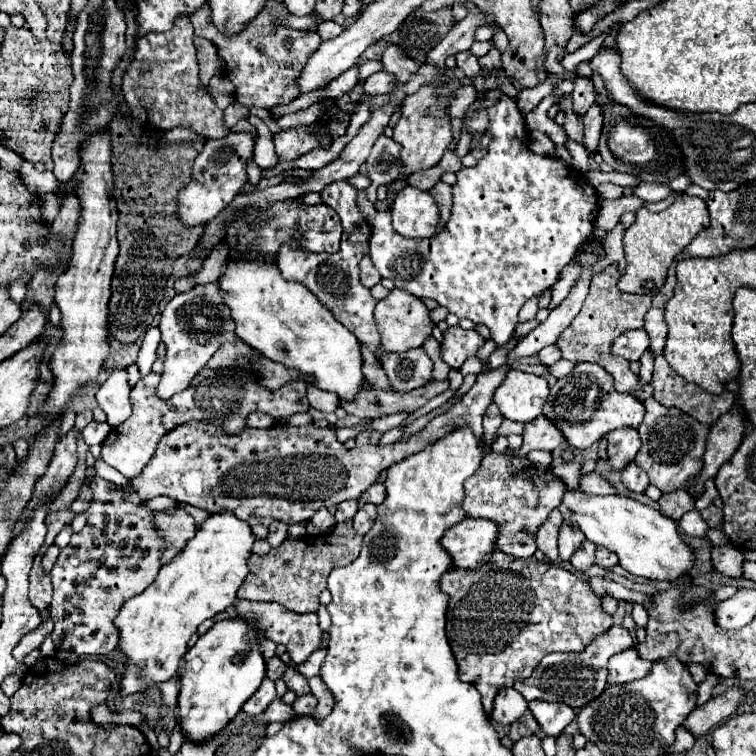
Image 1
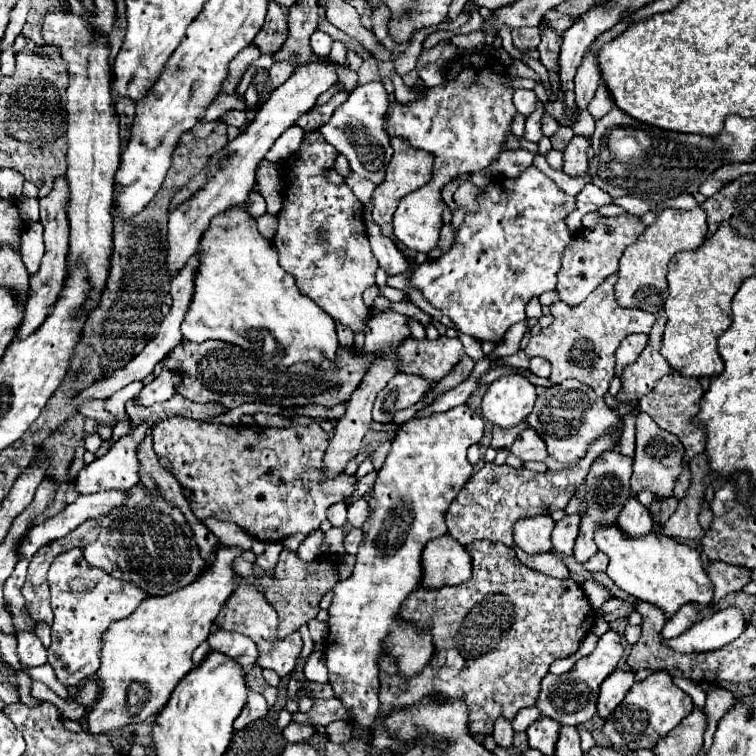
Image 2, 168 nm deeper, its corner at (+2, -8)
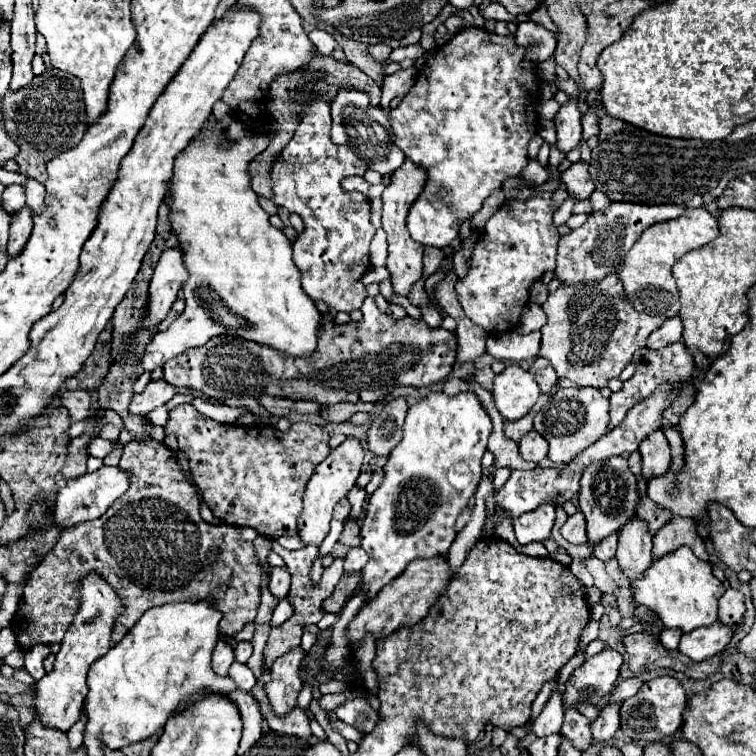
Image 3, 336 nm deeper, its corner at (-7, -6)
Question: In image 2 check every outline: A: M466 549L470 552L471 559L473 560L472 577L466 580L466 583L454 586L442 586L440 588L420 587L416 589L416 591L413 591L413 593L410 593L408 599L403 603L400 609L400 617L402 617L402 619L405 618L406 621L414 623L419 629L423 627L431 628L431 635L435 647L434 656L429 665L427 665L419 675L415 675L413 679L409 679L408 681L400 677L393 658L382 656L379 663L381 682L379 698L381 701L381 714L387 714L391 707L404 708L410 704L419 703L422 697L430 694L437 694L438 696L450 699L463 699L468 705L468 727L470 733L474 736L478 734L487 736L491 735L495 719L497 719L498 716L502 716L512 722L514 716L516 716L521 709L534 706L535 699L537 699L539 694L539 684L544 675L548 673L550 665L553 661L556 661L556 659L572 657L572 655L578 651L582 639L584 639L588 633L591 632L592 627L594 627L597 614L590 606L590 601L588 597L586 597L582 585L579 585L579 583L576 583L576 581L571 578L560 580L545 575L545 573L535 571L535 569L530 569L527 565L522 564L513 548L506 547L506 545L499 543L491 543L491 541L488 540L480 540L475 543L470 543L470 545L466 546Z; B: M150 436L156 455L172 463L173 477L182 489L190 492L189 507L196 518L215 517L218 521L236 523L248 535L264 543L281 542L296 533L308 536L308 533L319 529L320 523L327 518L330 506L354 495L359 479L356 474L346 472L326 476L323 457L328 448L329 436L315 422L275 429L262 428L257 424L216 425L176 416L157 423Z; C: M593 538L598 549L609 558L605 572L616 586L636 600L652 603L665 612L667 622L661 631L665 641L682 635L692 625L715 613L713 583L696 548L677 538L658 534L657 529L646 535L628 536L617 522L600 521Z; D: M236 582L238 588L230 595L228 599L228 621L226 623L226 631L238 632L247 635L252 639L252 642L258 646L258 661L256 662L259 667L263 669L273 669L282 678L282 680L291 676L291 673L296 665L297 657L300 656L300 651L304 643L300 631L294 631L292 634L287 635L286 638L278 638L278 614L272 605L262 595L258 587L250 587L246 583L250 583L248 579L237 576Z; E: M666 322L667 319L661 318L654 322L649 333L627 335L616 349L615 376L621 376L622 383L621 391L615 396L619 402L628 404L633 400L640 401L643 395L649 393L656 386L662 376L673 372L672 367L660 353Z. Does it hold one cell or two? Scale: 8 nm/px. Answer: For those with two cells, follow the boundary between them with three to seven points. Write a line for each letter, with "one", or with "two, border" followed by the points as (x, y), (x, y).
A: one
B: one
C: two, border (712, 604), (710, 603), (700, 608), (695, 603), (684, 603), (667, 618)
D: one
E: two, border (647, 334), (647, 342), (639, 353), (638, 358), (621, 373), (621, 376)

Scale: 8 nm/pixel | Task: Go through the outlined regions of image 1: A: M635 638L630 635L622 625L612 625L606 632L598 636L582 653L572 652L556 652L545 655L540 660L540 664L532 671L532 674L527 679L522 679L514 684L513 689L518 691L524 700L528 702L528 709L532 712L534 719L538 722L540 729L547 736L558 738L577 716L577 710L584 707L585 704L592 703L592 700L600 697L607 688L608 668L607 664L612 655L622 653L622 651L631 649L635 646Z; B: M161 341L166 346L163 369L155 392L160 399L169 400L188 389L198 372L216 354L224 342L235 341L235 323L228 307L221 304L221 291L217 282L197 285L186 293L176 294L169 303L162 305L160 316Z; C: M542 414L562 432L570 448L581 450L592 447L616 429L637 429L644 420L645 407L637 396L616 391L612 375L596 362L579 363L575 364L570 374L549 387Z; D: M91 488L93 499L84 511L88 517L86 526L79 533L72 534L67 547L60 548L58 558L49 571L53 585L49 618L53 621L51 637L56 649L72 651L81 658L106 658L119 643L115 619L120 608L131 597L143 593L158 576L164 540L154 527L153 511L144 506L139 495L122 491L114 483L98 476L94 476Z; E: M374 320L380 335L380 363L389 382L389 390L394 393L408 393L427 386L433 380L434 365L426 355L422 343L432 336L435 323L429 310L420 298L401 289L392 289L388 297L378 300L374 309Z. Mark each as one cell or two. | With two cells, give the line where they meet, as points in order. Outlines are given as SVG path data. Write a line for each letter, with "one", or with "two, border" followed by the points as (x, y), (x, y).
A: two, border (528, 702), (534, 699), (564, 702), (576, 710)
B: one
C: one
D: one
E: two, border (421, 346), (410, 348), (402, 353), (388, 352), (381, 356)

